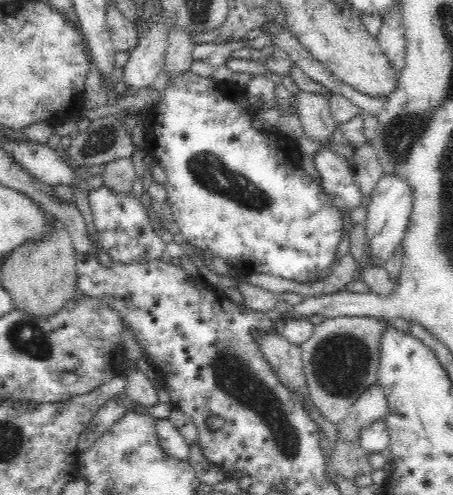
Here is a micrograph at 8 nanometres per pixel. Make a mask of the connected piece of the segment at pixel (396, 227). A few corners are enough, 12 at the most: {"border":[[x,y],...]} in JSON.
{"border":[[384,174],[371,192],[365,231],[374,265],[405,237],[413,190]]}

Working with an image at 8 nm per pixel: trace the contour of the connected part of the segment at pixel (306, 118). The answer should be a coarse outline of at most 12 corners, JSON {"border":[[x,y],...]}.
{"border":[[299,90],[294,107],[306,136],[321,145],[337,125],[329,96]]}

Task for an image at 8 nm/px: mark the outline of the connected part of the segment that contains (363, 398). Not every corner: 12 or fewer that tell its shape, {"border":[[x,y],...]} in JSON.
{"border":[[376,380],[337,426],[357,443],[360,430],[388,414],[387,396]]}

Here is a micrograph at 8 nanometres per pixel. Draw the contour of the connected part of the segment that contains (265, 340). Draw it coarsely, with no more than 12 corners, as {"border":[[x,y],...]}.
{"border":[[278,332],[253,338],[281,383],[306,394],[301,351]]}

